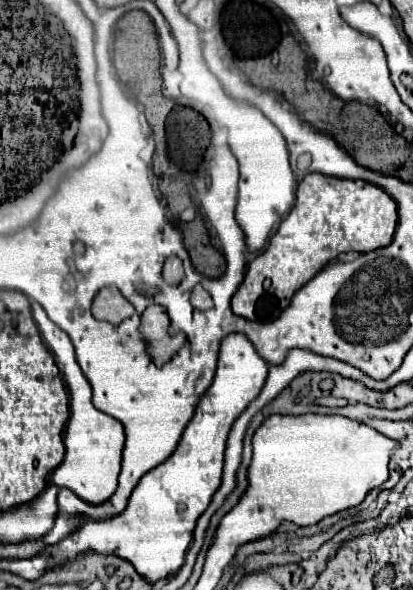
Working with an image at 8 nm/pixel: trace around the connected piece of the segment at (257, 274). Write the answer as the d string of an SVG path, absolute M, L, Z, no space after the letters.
M319 172L307 174L297 186L297 200L289 216L271 236L269 246L249 262L245 280L231 300L233 312L247 320L273 320L289 306L291 296L341 252L385 248L393 240L397 218L395 200L377 184Z

